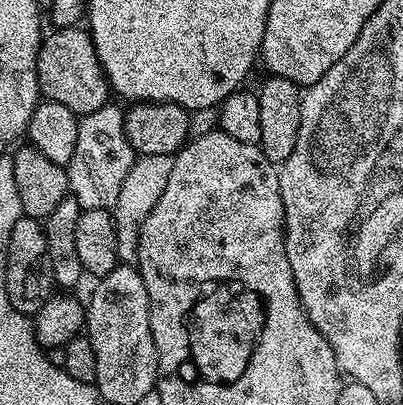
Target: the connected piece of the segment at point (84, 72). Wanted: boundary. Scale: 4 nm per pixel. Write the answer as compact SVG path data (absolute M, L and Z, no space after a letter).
M80 26L58 27L41 40L37 54L37 89L48 102L67 105L78 117L93 113L111 99L109 79L95 53L88 30Z

